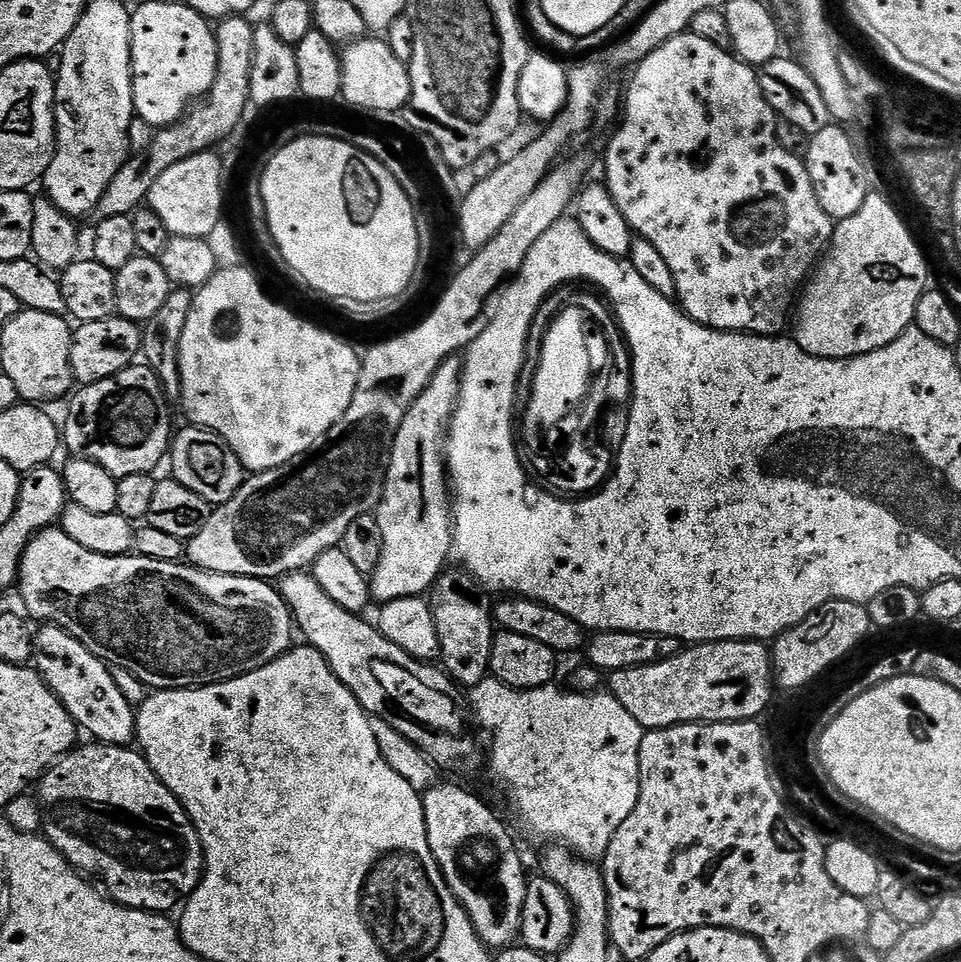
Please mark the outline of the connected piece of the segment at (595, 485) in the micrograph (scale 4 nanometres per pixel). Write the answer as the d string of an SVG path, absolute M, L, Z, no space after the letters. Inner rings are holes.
M588 276L548 280L548 292L540 296L536 312L528 316L520 368L512 380L512 404L508 404L508 440L512 440L512 456L516 456L524 484L532 492L548 496L552 504L568 504L568 508L600 500L620 472L620 456L624 456L624 444L632 432L632 416L636 416L636 344L624 328L624 316L620 316L612 292Z

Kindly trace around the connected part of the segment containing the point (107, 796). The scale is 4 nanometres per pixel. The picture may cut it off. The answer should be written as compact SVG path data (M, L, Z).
M81 743L73 748L71 752L66 753L38 781L38 787L40 787L38 803L41 812L43 812L43 835L68 859L69 864L77 872L88 878L97 876L101 880L99 883L102 885L103 891L116 903L127 908L137 908L143 912L158 912L161 914L171 913L171 908L177 907L176 909L179 909L192 895L194 889L200 885L200 879L204 876L204 847L200 845L200 839L196 833L196 828L192 824L192 819L186 814L186 810L178 802L176 795L162 783L158 774L154 774L154 770L148 764L148 759L139 751L128 746L119 748L113 744L87 743Z

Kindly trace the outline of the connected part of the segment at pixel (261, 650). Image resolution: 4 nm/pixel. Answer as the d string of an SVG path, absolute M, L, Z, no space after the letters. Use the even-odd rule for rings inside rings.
M51 526L37 533L25 548L20 558L18 579L18 591L24 608L36 620L44 620L45 625L60 628L66 634L78 638L90 654L94 654L99 660L112 668L130 670L134 678L144 683L145 689L163 690L165 688L201 688L207 684L221 684L227 680L238 678L242 674L250 674L270 662L274 662L280 656L288 653L293 647L292 632L294 636L294 621L292 611L288 603L279 591L267 580L255 580L249 576L223 576L213 572L203 572L200 568L194 568L187 562L158 562L154 558L146 558L139 554L127 556L107 556L106 554L94 554L86 550L86 546L78 546L74 538L70 538L59 526Z

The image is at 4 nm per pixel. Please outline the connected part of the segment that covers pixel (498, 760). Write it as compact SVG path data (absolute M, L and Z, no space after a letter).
M489 676L488 678L484 679L481 683L478 684L474 689L471 689L470 696L472 696L472 708L471 711L474 713L476 711L476 716L480 719L480 724L482 727L485 728L486 731L492 735L492 776L494 779L497 780L498 783L501 784L502 787L508 791L508 800L510 803L516 807L516 812L518 815L524 819L524 824L526 827L529 828L532 832L537 832L538 835L541 836L544 840L552 840L548 842L555 842L557 845L570 848L573 852L576 853L578 856L583 856L586 860L591 860L593 862L599 861L603 856L606 854L606 850L610 846L610 838L614 838L614 834L618 834L618 826L622 826L622 822L626 822L626 818L630 818L630 814L634 810L634 806L638 802L638 790L640 789L640 763L638 762L638 754L640 753L640 747L642 746L642 738L644 737L646 729L639 724L633 718L631 714L626 710L624 706L614 696L604 690L597 690L592 693L586 692L578 692L575 690L562 690L557 687L556 684L551 684L546 687L540 688L531 688L530 691L519 691L517 688L512 688L506 686L504 683L500 683L496 680L495 677Z

